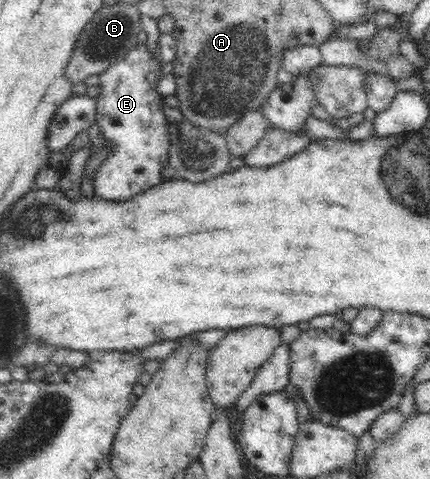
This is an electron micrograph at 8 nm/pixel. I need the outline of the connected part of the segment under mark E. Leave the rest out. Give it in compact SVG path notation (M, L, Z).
M138 44L137 49L131 50L125 60L119 60L100 73L100 86L103 91L97 98L97 115L95 123L105 136L105 141L111 143L113 152L109 152L107 162L94 171L94 194L105 202L125 202L137 194L149 190L151 186L160 183L160 172L162 168L169 163L168 152L171 143L168 141L166 133L166 117L159 107L162 97L154 90L155 83L163 76L161 67L163 62L159 59L155 61L147 51L145 45Z

